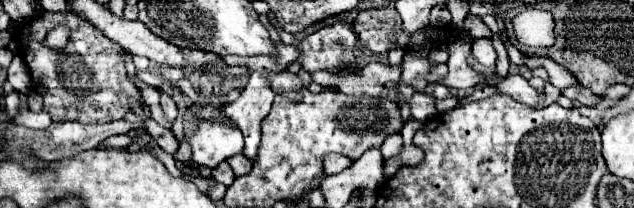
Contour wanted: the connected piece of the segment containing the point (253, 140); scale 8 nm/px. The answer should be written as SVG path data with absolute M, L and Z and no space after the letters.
M273 42L275 46L275 52L269 54L269 56L253 56L253 57L240 57L236 55L227 55L223 59L228 65L247 65L251 68L251 74L249 74L249 82L247 86L243 88L239 100L235 100L233 104L227 104L223 106L223 114L231 120L237 122L239 130L243 132L245 136L245 148L243 148L243 156L249 158L249 160L255 160L257 158L257 150L259 150L259 142L261 142L261 122L263 118L269 114L271 110L271 104L273 104L273 90L271 90L271 84L269 84L269 74L275 74L275 72L283 72L291 62L297 60L299 52L295 46L287 46L287 44L281 44L281 42Z

